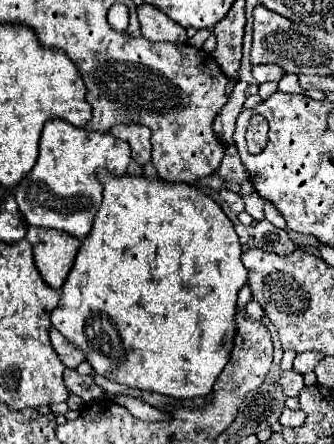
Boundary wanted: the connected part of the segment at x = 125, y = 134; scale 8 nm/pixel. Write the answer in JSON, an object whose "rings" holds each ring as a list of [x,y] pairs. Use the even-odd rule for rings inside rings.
{"rings":[[[116,125],[116,127],[112,127],[110,133],[120,137],[122,141],[126,141],[132,147],[132,159],[140,167],[150,163],[152,145],[150,145],[150,129],[148,127],[144,127],[144,125]]]}

